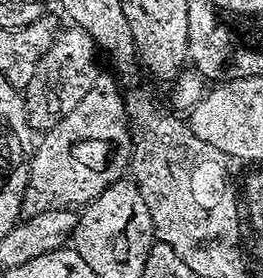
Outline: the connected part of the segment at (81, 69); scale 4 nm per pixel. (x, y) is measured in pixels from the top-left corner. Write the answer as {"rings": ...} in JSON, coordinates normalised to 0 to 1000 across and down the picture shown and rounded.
{"rings":[[[259,90],[217,115],[190,176],[148,212],[114,299],[84,327],[103,435],[133,475],[163,478],[205,457],[354,317],[380,266],[365,198],[365,151],[304,97]]]}

